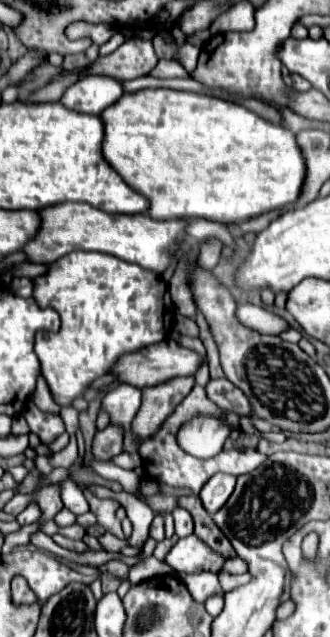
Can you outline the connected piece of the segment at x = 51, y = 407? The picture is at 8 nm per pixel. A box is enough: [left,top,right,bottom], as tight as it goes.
[33,374,60,413]

